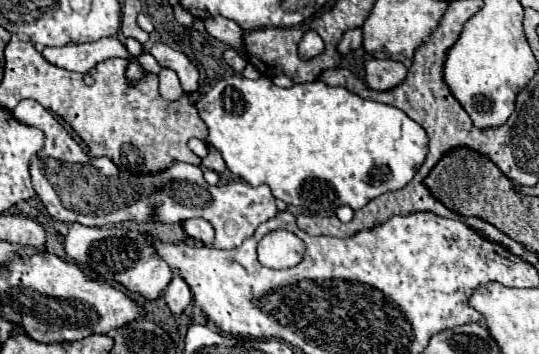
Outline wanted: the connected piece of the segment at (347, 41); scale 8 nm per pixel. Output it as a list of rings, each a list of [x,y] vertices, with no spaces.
[[[352,28],[344,32],[342,42],[338,44],[338,50],[340,54],[346,54],[348,50],[356,50],[360,44],[362,44],[362,28]]]

